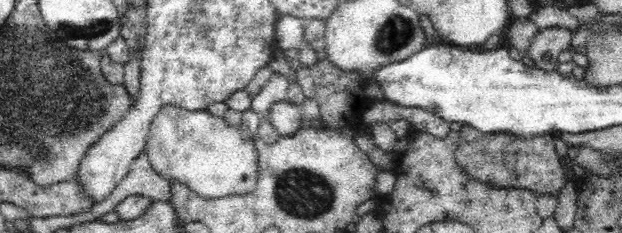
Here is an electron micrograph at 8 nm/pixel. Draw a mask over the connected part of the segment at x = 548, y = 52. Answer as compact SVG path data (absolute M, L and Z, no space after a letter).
M565 20L561 28L541 30L531 42L529 50L525 52L525 58L531 64L535 64L535 68L541 68L543 72L553 72L561 64L559 54L567 50L571 42L573 42L573 26Z

